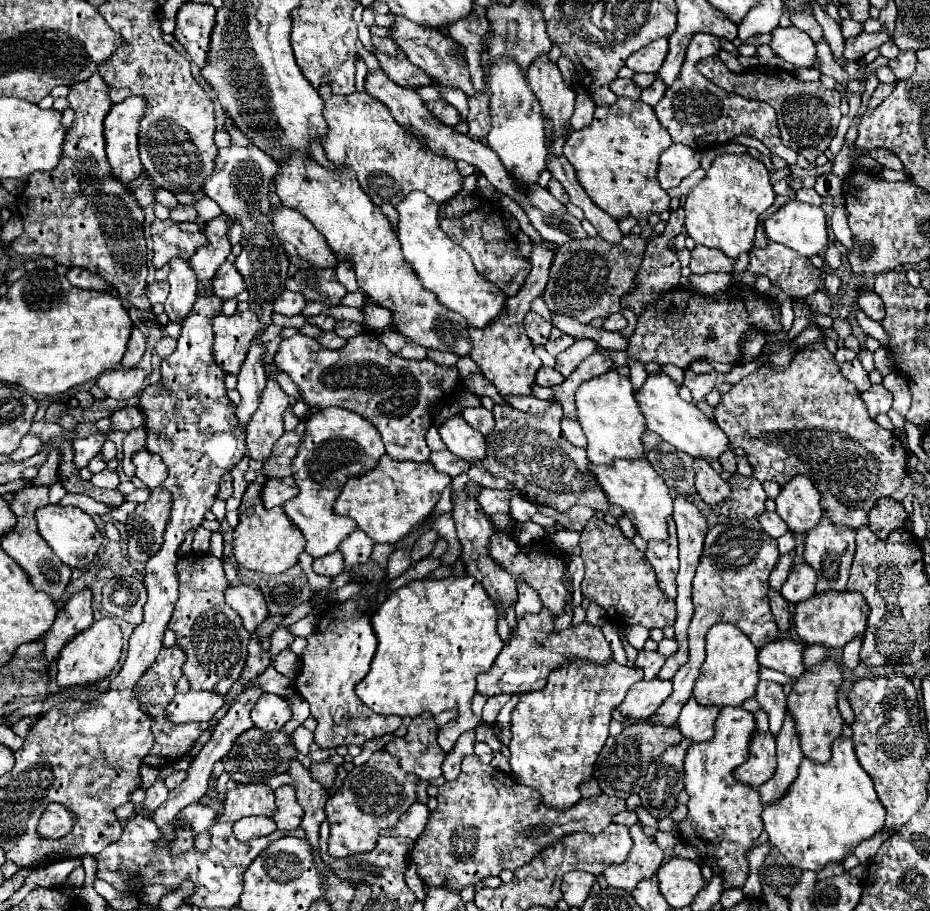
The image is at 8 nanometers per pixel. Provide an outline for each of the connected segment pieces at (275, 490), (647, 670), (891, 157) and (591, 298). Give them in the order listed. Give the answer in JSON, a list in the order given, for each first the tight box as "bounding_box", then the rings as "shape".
[{"bounding_box":[262,477,298,509],"shape":[[[294,477],[286,479],[268,479],[262,483],[262,501],[266,509],[272,509],[276,505],[282,505],[298,495],[298,487],[294,483]]]},{"bounding_box":[636,651,666,679],"shape":[[[638,651],[638,657],[636,657],[636,667],[644,669],[644,679],[654,679],[658,675],[658,671],[662,669],[666,657],[660,655],[658,651]]]},{"bounding_box":[866,149,902,171],"shape":[[[872,149],[872,151],[866,151],[866,155],[870,155],[872,159],[876,159],[884,169],[896,169],[896,171],[902,169],[902,161],[900,161],[892,151]]]},{"bounding_box":[544,225,646,323],"shape":[[[636,225],[618,245],[606,243],[600,235],[564,243],[554,257],[550,279],[544,289],[548,309],[574,317],[580,323],[590,323],[596,317],[608,317],[620,311],[620,297],[632,289],[634,277],[644,259],[646,239],[640,235],[642,229]]]}]

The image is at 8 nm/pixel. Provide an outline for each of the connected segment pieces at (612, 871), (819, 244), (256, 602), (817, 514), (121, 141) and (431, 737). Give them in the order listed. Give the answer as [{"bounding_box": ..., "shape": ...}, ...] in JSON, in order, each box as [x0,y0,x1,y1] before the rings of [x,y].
[{"bounding_box":[604,823,664,891],"shape":[[[638,823],[632,825],[630,837],[634,841],[634,847],[628,853],[626,861],[614,863],[604,871],[608,885],[620,887],[626,891],[632,891],[638,885],[638,881],[652,877],[664,859],[662,849],[654,841],[654,837],[648,837],[642,831],[642,825],[638,825]]]},{"bounding_box":[764,201,828,257],"shape":[[[788,201],[764,223],[770,241],[786,245],[804,257],[820,255],[828,245],[826,213],[822,207]]]},{"bounding_box":[224,583,268,633],"shape":[[[244,583],[228,585],[224,591],[224,597],[226,597],[226,603],[242,617],[248,633],[254,633],[256,627],[268,617],[266,601],[260,589],[254,589]]]},{"bounding_box":[776,475,822,533],"shape":[[[806,475],[792,477],[782,487],[780,495],[776,497],[776,513],[788,523],[788,529],[792,533],[806,533],[806,531],[810,531],[810,527],[814,527],[814,523],[818,523],[818,519],[822,517],[820,495],[818,495],[818,489],[814,487],[814,483]]]},{"bounding_box":[104,97,146,183],"shape":[[[128,97],[124,103],[112,105],[106,119],[104,119],[104,141],[106,141],[106,159],[110,163],[112,175],[122,183],[132,183],[142,173],[142,161],[138,157],[138,119],[146,109],[146,101],[138,97]]]},{"bounding_box":[384,711,444,779],"shape":[[[428,711],[414,717],[408,725],[408,733],[392,739],[384,749],[398,759],[406,773],[418,779],[436,779],[442,775],[444,751],[436,741],[436,723]]]}]

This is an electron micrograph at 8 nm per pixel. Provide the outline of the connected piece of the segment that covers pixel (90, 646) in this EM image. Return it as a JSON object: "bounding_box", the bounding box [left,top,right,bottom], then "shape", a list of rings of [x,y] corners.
{"bounding_box":[56,617,122,689],"shape":[[[102,617],[90,629],[86,629],[82,635],[76,635],[74,639],[70,639],[70,643],[66,643],[66,647],[62,649],[62,655],[58,657],[58,663],[56,663],[58,687],[68,689],[68,687],[86,687],[86,685],[100,683],[116,667],[116,663],[120,659],[120,651],[122,651],[122,631],[120,631],[116,619]]]}

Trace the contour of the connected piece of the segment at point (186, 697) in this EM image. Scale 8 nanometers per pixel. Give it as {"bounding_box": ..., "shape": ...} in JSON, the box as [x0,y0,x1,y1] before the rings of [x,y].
{"bounding_box":[166,691,224,725],"shape":[[[208,691],[176,693],[170,705],[166,707],[166,719],[174,725],[192,723],[192,721],[208,723],[222,705],[224,699],[220,695],[210,695]]]}

